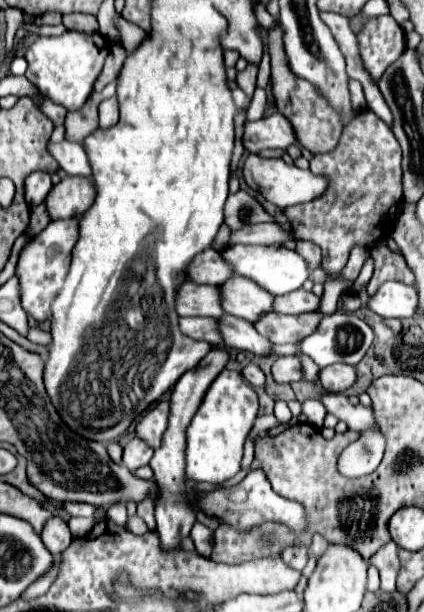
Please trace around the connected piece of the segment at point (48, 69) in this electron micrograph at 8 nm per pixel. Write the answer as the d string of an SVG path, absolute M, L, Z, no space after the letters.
M68 30L62 36L38 36L24 54L28 60L26 78L52 102L62 104L66 110L78 110L88 100L92 86L102 72L106 56L108 46L98 48L92 34Z

